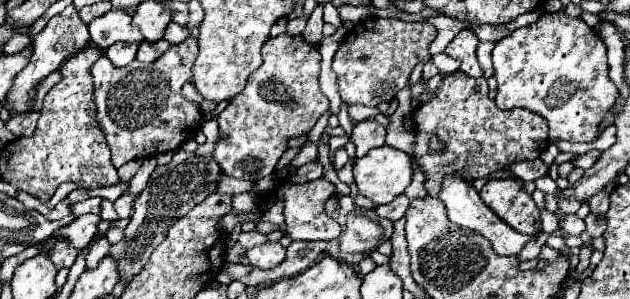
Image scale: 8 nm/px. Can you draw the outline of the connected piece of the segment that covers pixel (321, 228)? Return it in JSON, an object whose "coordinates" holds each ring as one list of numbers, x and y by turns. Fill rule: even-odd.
{"coordinates":[[316,179,316,181,308,181,304,185,292,185,288,181,282,181,276,189,274,195,282,195,284,197,284,217,286,217,286,233,292,241,330,241,340,237,342,229,340,225,328,217,324,213,324,203,330,195,334,195,336,187,332,183,328,183,326,179]]}

